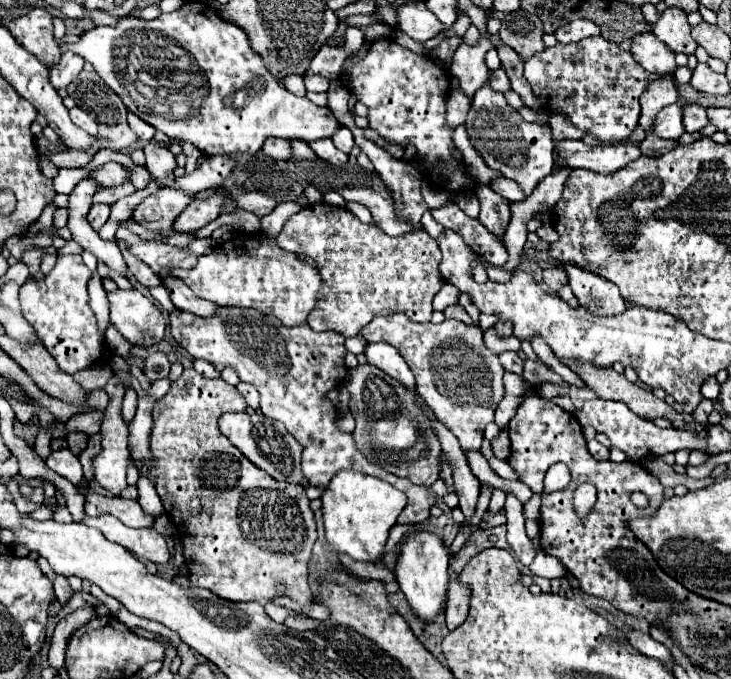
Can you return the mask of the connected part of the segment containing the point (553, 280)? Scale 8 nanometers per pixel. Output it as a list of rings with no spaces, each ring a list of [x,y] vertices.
[[[554,265],[554,267],[544,269],[544,283],[546,283],[554,293],[558,293],[560,287],[568,283],[568,273],[566,273],[564,265]]]

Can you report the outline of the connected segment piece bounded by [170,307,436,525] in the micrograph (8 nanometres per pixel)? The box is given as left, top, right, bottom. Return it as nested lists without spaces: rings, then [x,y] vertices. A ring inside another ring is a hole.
[[[218,307],[216,315],[208,319],[174,309],[170,311],[170,331],[176,343],[194,359],[204,359],[218,371],[232,367],[240,381],[246,381],[258,389],[262,413],[284,423],[294,439],[304,445],[302,471],[312,485],[326,487],[334,473],[352,467],[362,473],[376,475],[406,493],[408,505],[400,513],[398,523],[418,525],[430,517],[430,507],[436,503],[430,495],[430,489],[390,475],[382,467],[370,463],[356,449],[352,435],[342,433],[336,427],[336,409],[326,399],[326,393],[338,385],[338,379],[348,375],[344,365],[344,337],[338,333],[316,333],[308,329],[306,323],[288,329],[272,315],[264,315],[256,309],[236,307]]]

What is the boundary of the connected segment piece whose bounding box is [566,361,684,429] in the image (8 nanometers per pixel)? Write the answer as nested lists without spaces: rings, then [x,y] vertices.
[[[568,361],[568,365],[600,399],[616,399],[616,401],[622,401],[626,403],[638,417],[644,417],[644,419],[658,419],[658,417],[664,417],[664,419],[670,419],[674,423],[676,429],[682,429],[684,427],[684,421],[680,419],[680,415],[674,411],[674,407],[670,407],[664,399],[658,399],[654,397],[650,391],[638,387],[636,383],[630,383],[624,375],[616,373],[612,367],[604,367],[600,369],[598,365],[588,365],[588,361]]]

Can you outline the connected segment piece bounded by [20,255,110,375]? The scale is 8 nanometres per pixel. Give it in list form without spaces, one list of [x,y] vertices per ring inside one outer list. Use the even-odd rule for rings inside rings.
[[[58,255],[54,269],[42,281],[28,279],[20,289],[20,303],[26,321],[34,327],[48,353],[56,359],[58,367],[70,375],[110,355],[90,309],[86,289],[88,279],[90,269],[82,263],[80,255]]]

